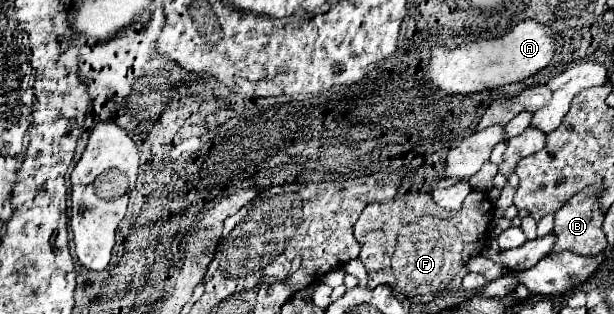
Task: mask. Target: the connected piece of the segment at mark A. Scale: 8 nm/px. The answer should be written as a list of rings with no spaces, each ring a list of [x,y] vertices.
[[[535,19],[521,21],[513,27],[511,33],[505,33],[497,39],[481,39],[469,45],[459,45],[455,49],[435,47],[431,51],[425,77],[429,83],[439,87],[443,93],[453,95],[475,95],[487,89],[497,89],[509,83],[519,83],[541,69],[545,69],[555,53],[557,39],[555,33]]]

